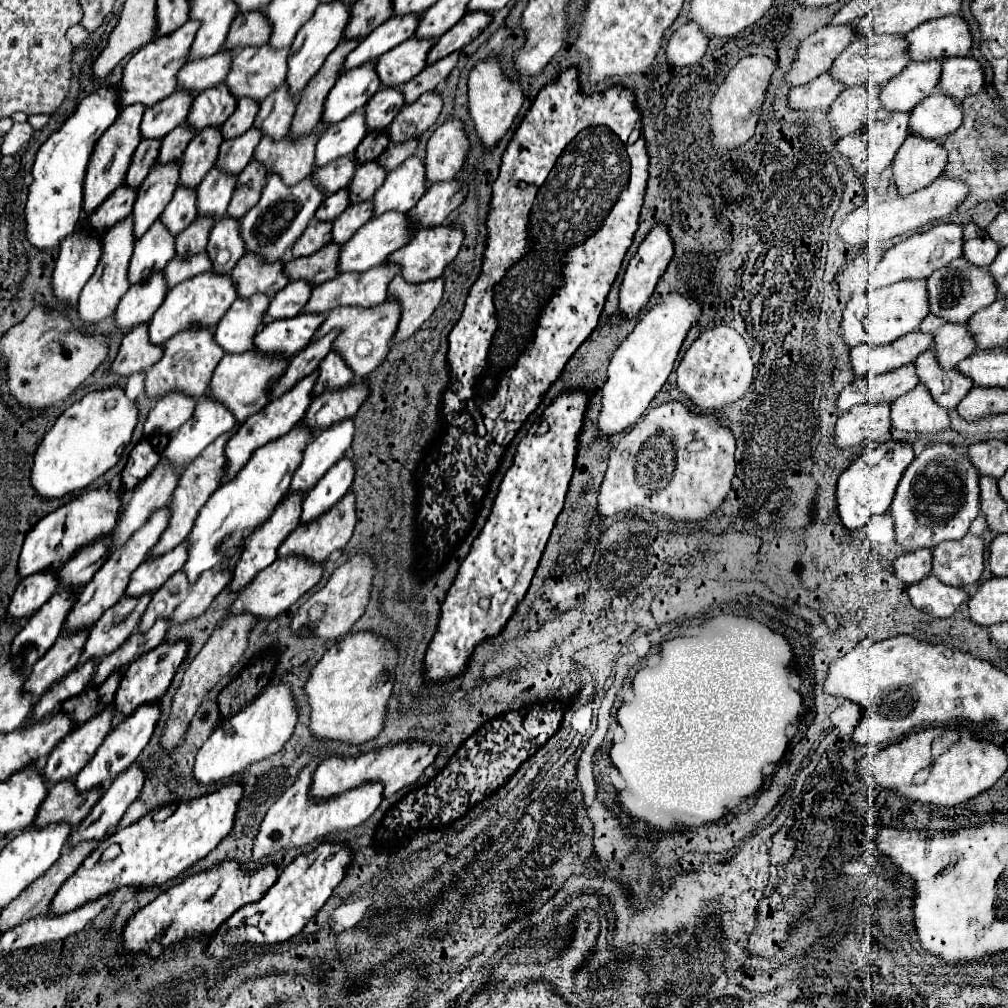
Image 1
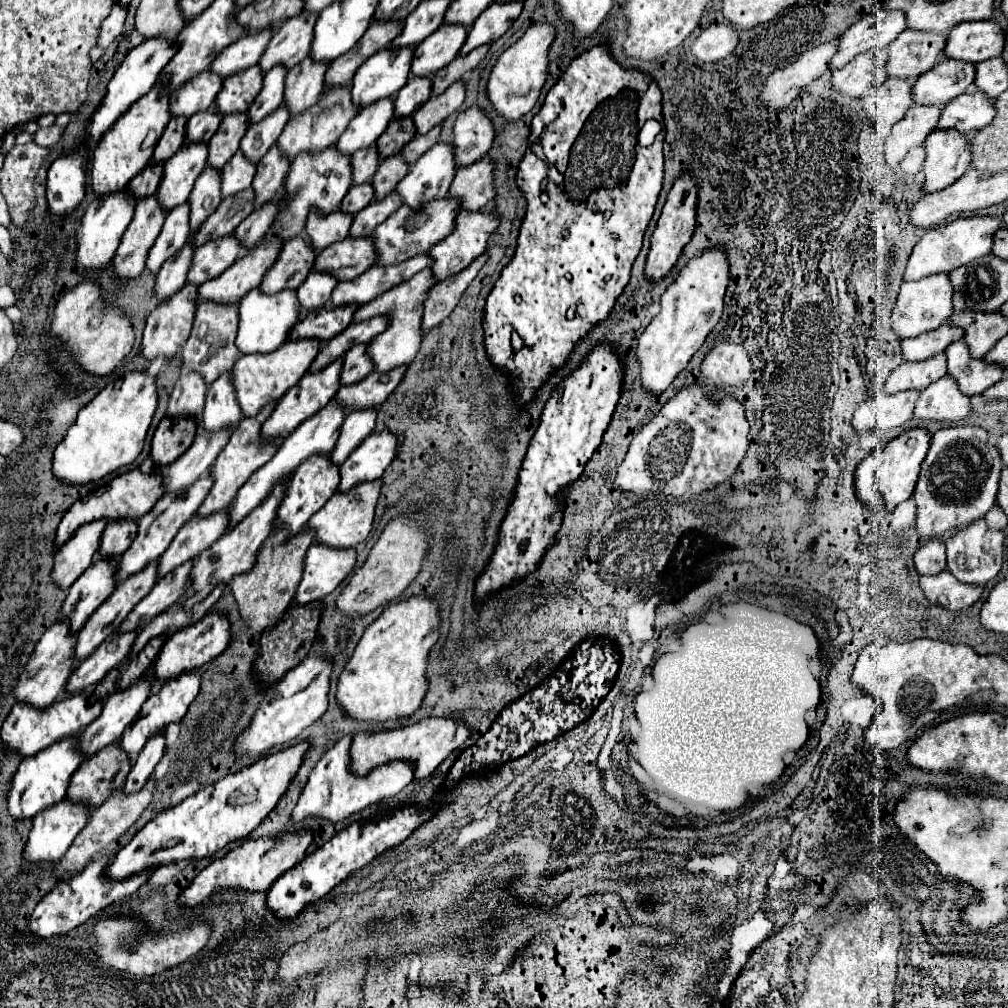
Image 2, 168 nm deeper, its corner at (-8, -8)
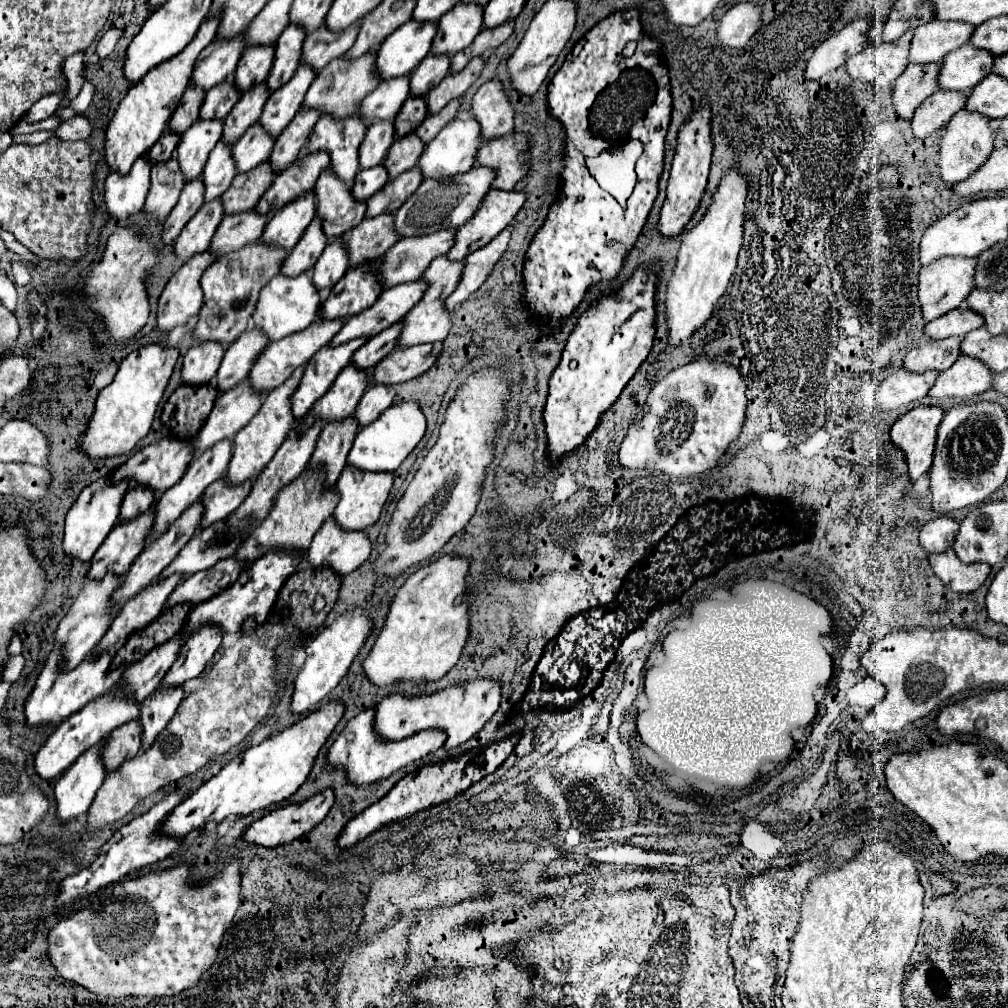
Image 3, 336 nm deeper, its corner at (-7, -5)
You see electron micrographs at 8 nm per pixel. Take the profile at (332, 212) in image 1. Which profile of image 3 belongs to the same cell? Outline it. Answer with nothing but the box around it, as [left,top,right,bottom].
[352,164,388,200]

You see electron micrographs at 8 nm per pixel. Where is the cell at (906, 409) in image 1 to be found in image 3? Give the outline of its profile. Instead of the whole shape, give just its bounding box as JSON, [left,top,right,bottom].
[928,354,994,402]

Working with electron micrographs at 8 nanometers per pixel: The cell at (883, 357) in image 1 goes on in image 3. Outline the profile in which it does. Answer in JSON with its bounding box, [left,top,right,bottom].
[924,308,984,340]

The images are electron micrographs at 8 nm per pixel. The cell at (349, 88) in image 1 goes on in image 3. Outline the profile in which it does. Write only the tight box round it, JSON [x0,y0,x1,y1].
[376,20,438,78]

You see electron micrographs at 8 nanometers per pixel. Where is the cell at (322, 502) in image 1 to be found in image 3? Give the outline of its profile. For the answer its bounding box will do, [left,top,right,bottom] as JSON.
[348,402,426,472]

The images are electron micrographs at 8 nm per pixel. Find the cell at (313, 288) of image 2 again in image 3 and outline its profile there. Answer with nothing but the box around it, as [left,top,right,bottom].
[312,238,348,290]

